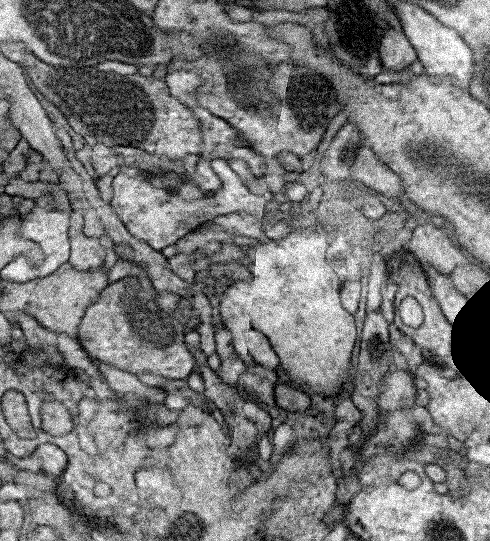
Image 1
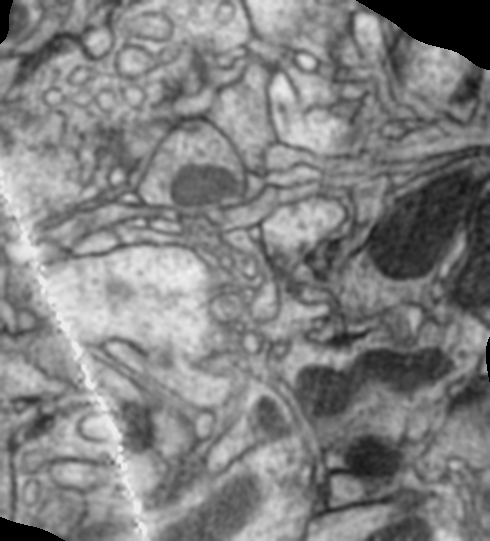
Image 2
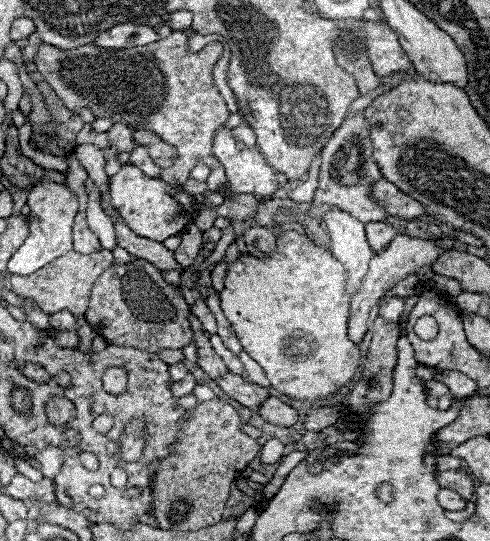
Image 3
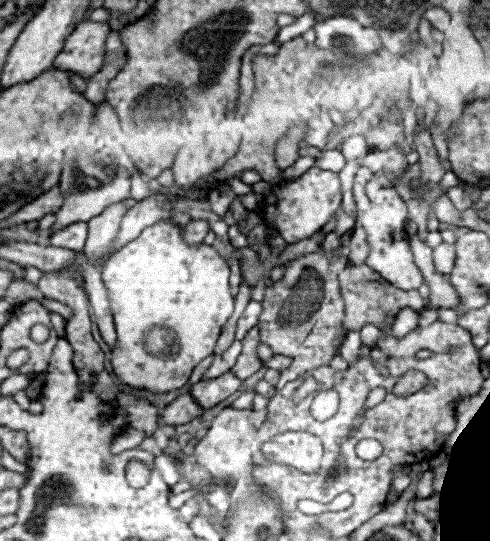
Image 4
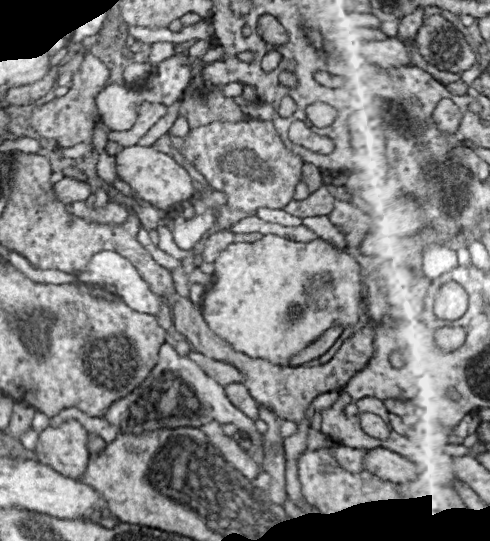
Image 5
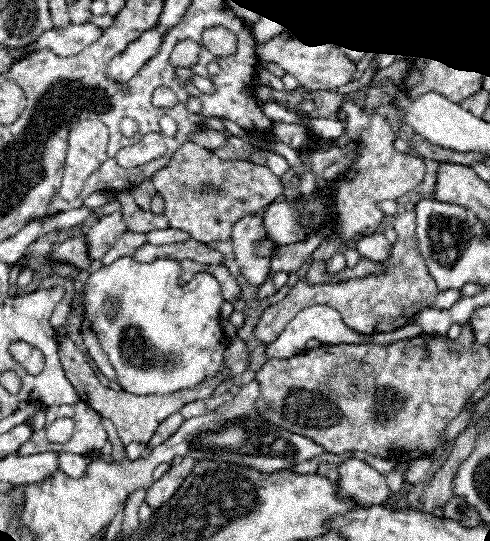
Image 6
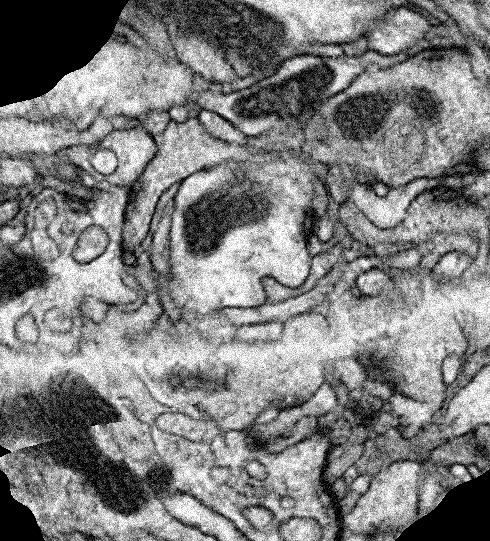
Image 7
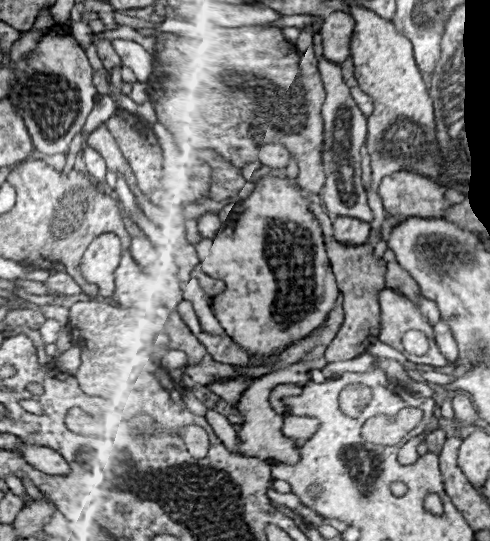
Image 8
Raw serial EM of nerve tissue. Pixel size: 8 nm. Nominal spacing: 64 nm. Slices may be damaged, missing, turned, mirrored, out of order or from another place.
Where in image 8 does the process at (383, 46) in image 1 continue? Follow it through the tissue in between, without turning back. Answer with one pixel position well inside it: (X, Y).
(339, 28)

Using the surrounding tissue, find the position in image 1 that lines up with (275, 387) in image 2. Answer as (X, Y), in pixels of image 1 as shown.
(326, 153)

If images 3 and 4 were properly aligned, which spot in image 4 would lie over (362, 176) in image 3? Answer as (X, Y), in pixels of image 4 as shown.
(83, 175)

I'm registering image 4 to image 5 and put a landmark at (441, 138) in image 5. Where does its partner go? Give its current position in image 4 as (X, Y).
(287, 519)

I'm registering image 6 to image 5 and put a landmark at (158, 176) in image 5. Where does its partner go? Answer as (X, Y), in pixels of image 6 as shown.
(294, 219)

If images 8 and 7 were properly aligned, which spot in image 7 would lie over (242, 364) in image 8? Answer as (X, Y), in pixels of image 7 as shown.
(185, 311)

